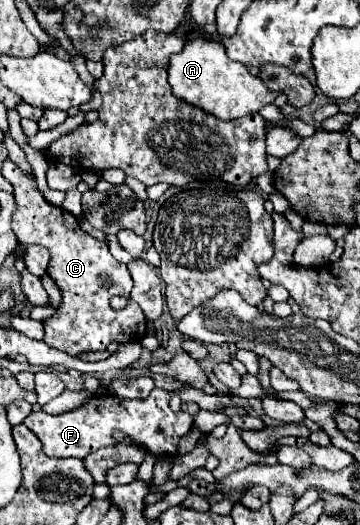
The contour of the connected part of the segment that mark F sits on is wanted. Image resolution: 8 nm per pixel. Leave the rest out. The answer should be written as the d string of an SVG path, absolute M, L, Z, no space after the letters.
M156 387L150 391L144 399L124 399L118 395L94 395L88 403L60 413L60 415L48 415L44 411L30 413L24 419L24 425L42 441L42 449L48 457L78 457L84 459L92 451L100 447L116 445L118 441L112 437L114 431L122 431L132 439L132 443L144 447L154 457L170 457L174 459L178 455L178 443L180 439L192 429L194 417L186 411L172 411L168 405L170 391Z

